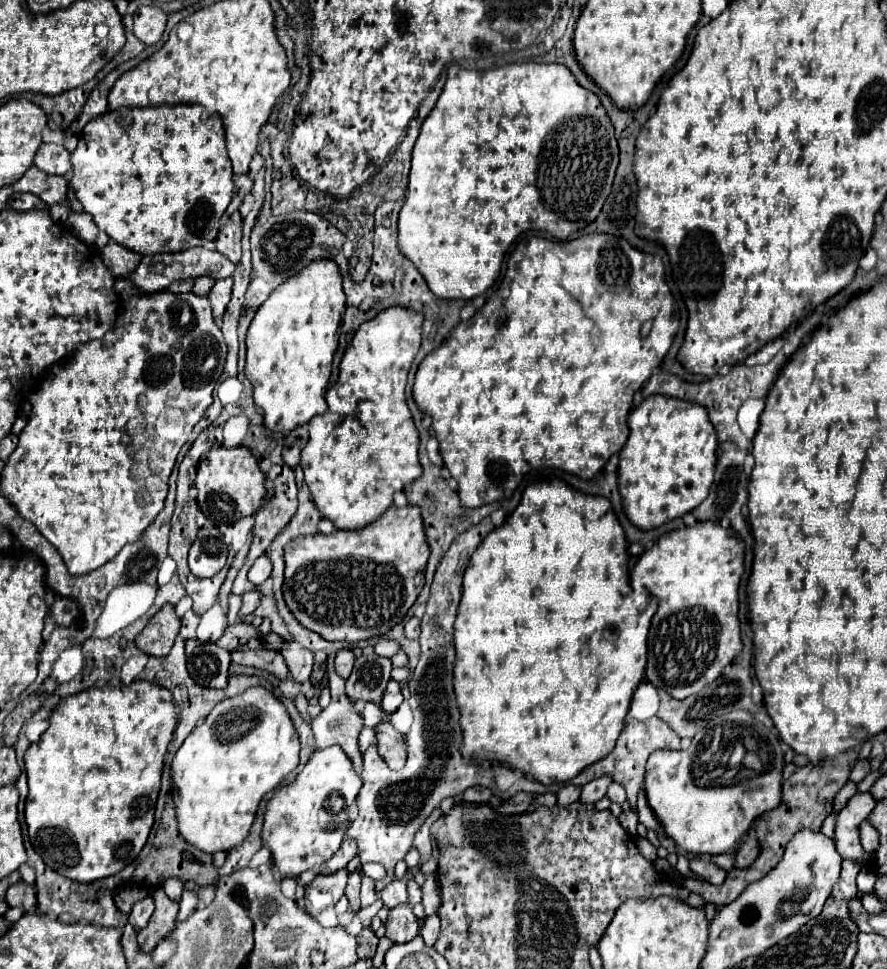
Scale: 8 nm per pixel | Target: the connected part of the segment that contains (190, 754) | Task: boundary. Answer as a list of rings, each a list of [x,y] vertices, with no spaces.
[[[250,687],[244,693],[218,703],[210,715],[184,739],[172,761],[172,791],[180,835],[206,853],[230,851],[240,845],[254,823],[262,797],[298,765],[300,739],[284,703],[266,687]]]

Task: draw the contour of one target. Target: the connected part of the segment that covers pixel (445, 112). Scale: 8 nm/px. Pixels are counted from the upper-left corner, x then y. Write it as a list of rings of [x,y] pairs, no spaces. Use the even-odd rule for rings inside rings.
[[[530,61],[530,63],[510,63],[510,65],[494,67],[488,71],[468,71],[458,65],[450,65],[446,85],[438,97],[436,107],[426,117],[420,129],[420,137],[412,151],[410,183],[406,189],[404,207],[398,215],[398,249],[416,265],[416,269],[422,273],[422,277],[426,279],[426,285],[436,297],[468,301],[476,295],[482,295],[498,279],[504,253],[522,231],[540,229],[540,231],[548,231],[552,237],[568,239],[570,233],[594,221],[610,193],[616,165],[618,165],[618,143],[614,137],[614,127],[610,123],[610,117],[606,109],[602,109],[602,103],[598,101],[598,97],[594,97],[594,93],[590,93],[588,89],[582,89],[582,85],[574,81],[574,75],[570,73],[570,69],[566,69],[566,65]]]

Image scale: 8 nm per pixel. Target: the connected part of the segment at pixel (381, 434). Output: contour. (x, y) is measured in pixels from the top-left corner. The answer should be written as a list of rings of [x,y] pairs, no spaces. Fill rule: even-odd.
[[[388,307],[374,319],[362,323],[342,357],[338,383],[326,393],[328,411],[308,421],[310,441],[302,449],[300,465],[318,511],[338,529],[362,529],[370,525],[392,507],[396,491],[402,491],[422,475],[422,465],[418,461],[420,433],[404,395],[408,369],[420,349],[422,323],[424,315],[406,307]]]

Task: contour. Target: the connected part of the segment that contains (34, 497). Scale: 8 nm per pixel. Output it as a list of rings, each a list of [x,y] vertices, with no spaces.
[[[158,291],[158,293],[144,293],[144,295],[132,295],[124,301],[122,311],[116,317],[116,325],[102,341],[94,339],[82,345],[78,351],[74,351],[70,357],[64,357],[62,361],[56,361],[46,373],[42,375],[42,381],[38,381],[38,389],[30,395],[32,403],[32,415],[28,417],[28,423],[24,431],[20,433],[20,443],[16,451],[10,455],[4,471],[2,471],[2,491],[4,497],[18,509],[18,513],[32,521],[38,531],[60,551],[68,571],[72,575],[84,575],[90,573],[110,559],[114,559],[124,545],[134,543],[144,529],[158,517],[162,511],[166,493],[168,493],[168,477],[172,473],[172,467],[176,463],[176,457],[182,449],[182,445],[188,441],[188,435],[192,427],[202,419],[206,409],[212,405],[212,391],[222,375],[224,361],[226,361],[228,347],[224,343],[224,335],[220,327],[214,323],[212,317],[212,305],[208,297],[198,297],[196,293],[172,293],[172,291]]]

